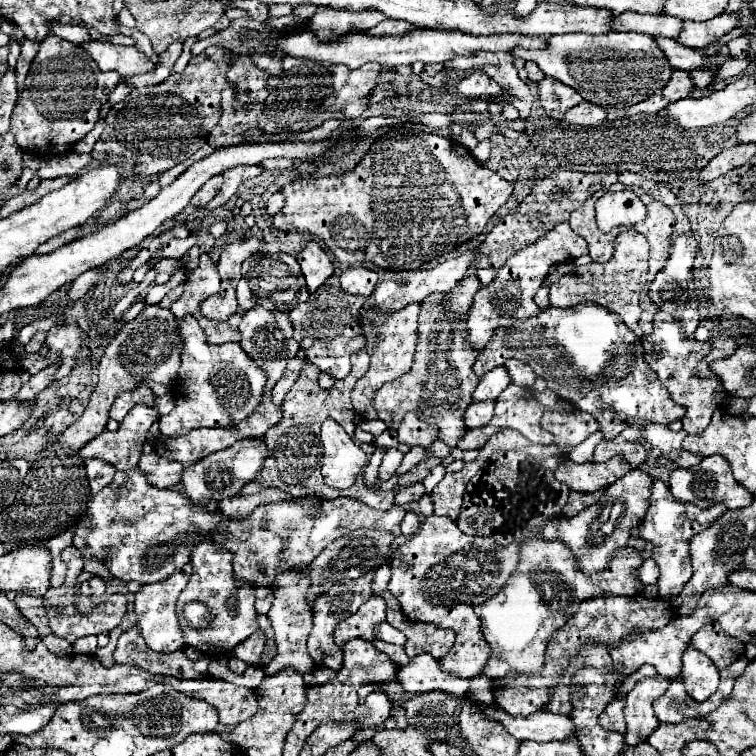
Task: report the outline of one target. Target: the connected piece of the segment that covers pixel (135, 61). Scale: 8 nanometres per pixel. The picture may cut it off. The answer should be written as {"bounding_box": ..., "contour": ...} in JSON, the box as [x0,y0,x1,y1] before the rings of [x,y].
{"bounding_box":[79,40,153,76],"contour":[[[89,40],[79,46],[85,48],[85,52],[97,62],[99,70],[103,72],[115,70],[121,76],[135,76],[153,68],[153,62],[133,46],[115,46],[101,40]]]}

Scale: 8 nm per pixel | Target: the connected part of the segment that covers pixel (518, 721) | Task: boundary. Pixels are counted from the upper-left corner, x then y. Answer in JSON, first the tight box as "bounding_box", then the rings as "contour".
{"bounding_box":[483,708,575,742],"contour":[[[483,708],[485,714],[505,726],[505,730],[517,740],[535,740],[535,742],[551,742],[551,740],[567,740],[575,734],[575,724],[565,714],[553,714],[547,710],[537,712],[535,716],[511,716],[501,708]]]}

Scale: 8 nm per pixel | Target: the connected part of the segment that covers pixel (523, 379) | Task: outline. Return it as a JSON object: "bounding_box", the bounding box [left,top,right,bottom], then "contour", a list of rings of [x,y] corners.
{"bounding_box":[505,358,535,388],"contour":[[[509,358],[509,360],[505,362],[505,368],[509,370],[513,384],[523,386],[523,388],[531,388],[531,386],[533,386],[533,382],[535,382],[535,372],[529,368],[527,362]]]}

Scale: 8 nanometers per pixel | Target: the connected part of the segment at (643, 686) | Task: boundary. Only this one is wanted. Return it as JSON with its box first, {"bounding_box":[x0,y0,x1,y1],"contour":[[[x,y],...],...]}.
{"bounding_box":[625,674,671,746],"contour":[[[659,674],[653,678],[643,678],[625,696],[625,722],[627,722],[625,742],[627,746],[635,746],[647,740],[659,726],[651,704],[657,696],[665,694],[669,682],[671,682],[669,678],[663,678]]]}

